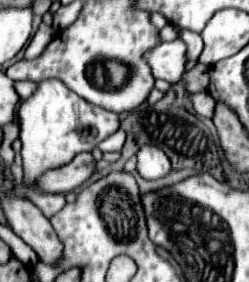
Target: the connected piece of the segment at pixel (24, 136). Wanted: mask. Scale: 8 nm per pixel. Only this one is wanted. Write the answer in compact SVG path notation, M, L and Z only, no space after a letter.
M45 79L37 83L37 91L19 107L19 139L23 141L25 183L33 187L35 179L53 167L69 163L81 151L93 151L105 137L119 129L119 117L105 109L97 109L73 93L61 79Z

